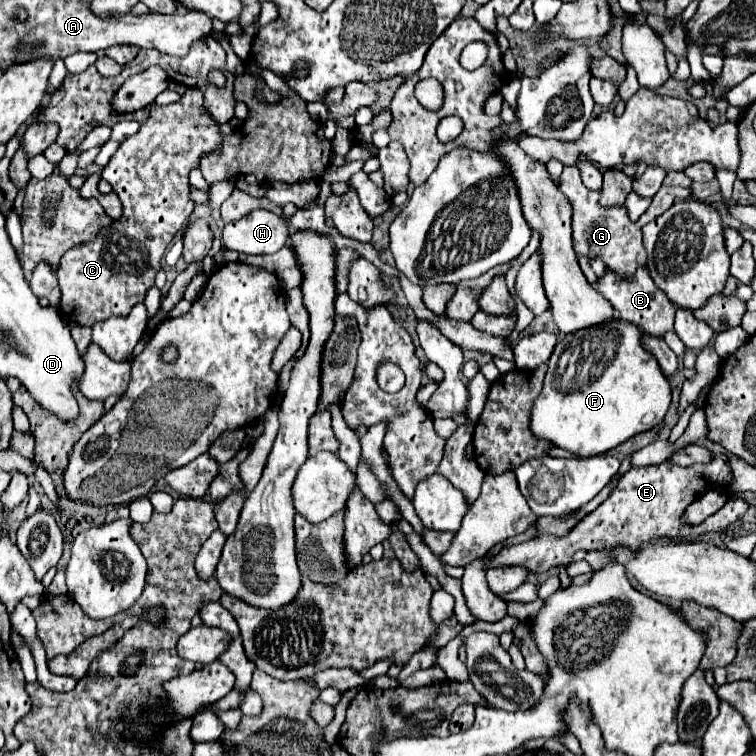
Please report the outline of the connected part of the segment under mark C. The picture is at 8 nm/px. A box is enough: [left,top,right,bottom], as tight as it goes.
[58,88,220,326]

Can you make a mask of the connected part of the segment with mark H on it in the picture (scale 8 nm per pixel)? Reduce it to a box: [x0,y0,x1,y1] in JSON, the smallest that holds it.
[222,210,288,254]

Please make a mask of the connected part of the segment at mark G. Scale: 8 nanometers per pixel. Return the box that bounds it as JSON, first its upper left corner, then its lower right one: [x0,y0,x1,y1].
[560,166,692,278]

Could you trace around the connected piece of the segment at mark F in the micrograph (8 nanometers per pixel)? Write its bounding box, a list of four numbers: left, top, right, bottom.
[532,318,670,456]

